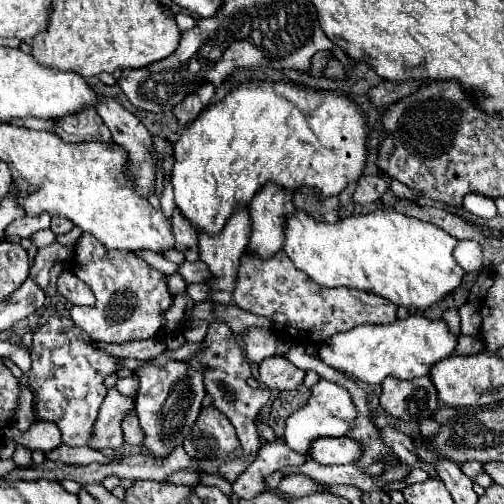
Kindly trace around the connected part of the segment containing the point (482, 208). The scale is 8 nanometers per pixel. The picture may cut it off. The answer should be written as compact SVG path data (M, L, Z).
M468 194L462 198L462 208L472 214L472 216L478 216L478 218L484 218L484 220L490 220L494 218L498 212L496 212L496 204L492 198L488 196L482 196L482 194Z

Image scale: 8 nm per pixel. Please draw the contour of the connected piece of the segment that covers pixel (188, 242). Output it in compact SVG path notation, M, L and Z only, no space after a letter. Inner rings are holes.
M178 208L172 214L172 226L174 226L174 236L176 236L176 250L184 252L188 262L198 260L198 238L194 226L178 212Z

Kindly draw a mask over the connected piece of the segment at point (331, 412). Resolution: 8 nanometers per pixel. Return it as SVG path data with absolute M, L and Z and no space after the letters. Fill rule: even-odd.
M320 378L312 386L312 396L310 396L308 404L304 408L296 410L286 420L284 440L292 450L296 450L300 454L308 454L308 448L316 438L320 438L320 436L344 436L354 426L354 418L356 418L356 408L352 404L350 392L336 382Z

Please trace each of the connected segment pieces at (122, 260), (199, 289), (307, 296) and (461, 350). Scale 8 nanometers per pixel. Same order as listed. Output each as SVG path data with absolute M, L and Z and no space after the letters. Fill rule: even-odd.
M84 232L74 246L74 274L92 288L96 304L74 306L70 318L96 342L122 344L130 340L146 340L162 330L162 312L172 306L174 296L168 292L166 274L148 266L134 252L108 250L92 234Z
M188 284L188 296L194 300L194 302L202 302L202 300L208 300L210 296L210 290L206 284Z
M246 250L238 266L232 302L246 312L270 320L278 332L302 346L320 346L334 334L348 332L360 324L390 324L396 320L398 310L394 302L372 292L356 288L322 288L304 272L296 270L284 250L278 250L268 258Z
M460 336L458 338L458 348L456 354L478 354L484 350L484 344L478 336Z

